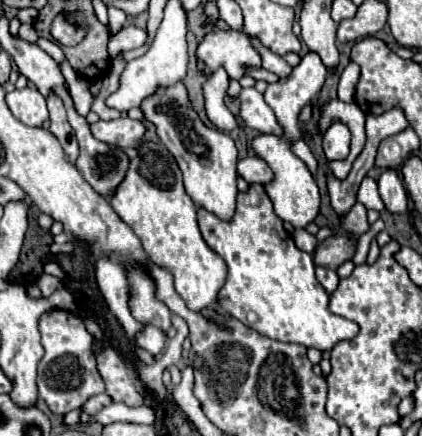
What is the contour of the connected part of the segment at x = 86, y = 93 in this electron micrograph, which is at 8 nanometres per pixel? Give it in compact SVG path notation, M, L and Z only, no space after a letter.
M63 60L59 64L61 68L61 74L65 76L67 84L69 84L69 92L71 92L71 98L75 102L75 108L81 116L87 116L89 110L91 110L91 104L93 104L93 94L89 90L89 84L87 80L83 80L79 74L75 74L75 70L69 66L67 60Z

